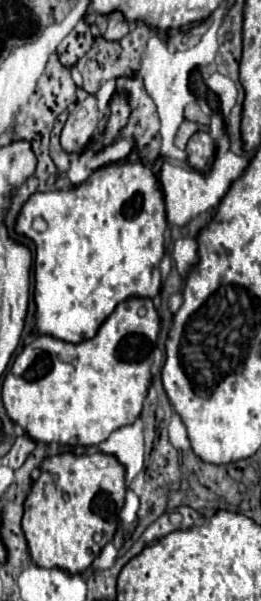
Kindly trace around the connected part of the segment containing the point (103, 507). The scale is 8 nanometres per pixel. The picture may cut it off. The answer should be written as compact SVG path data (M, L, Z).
M59 454L51 456L41 464L41 476L33 482L31 492L25 500L23 514L23 532L29 546L29 556L37 566L43 568L61 568L69 574L85 572L91 562L97 558L101 548L113 540L113 534L119 524L119 512L125 500L125 470L117 462L115 456L109 454L91 454L91 456L75 456L75 454Z

